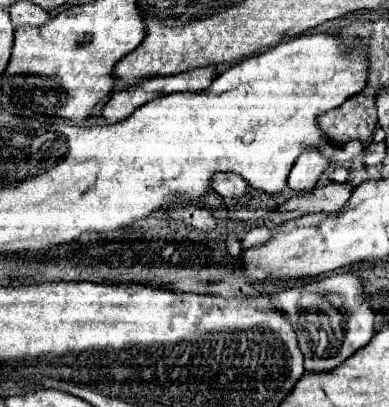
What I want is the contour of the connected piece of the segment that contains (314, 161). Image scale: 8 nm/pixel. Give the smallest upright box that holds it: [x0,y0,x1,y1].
[288,148,330,192]

